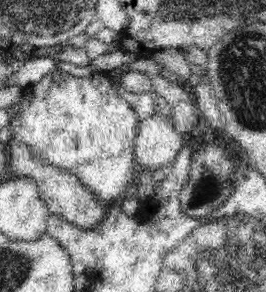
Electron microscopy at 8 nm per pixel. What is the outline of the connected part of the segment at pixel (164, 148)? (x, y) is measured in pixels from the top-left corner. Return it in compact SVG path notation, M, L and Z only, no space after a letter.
M152 115L142 119L138 125L137 139L134 140L134 165L137 171L154 172L160 167L173 163L183 147L184 133L171 124L167 116Z

